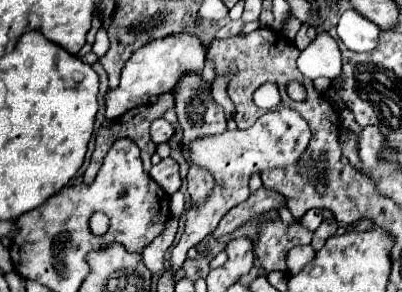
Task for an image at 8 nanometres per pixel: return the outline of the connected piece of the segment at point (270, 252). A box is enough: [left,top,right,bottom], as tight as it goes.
[255,220,311,272]

